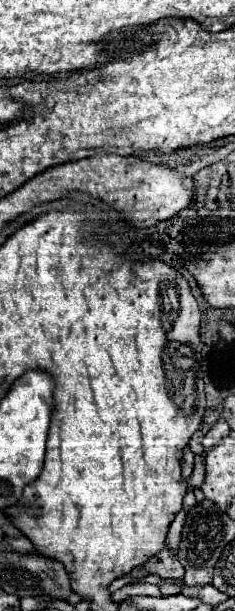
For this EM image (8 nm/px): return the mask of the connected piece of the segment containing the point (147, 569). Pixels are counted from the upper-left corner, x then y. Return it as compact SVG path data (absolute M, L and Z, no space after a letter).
M164 545L164 549L156 555L152 555L144 565L132 569L128 573L128 577L132 579L132 583L138 583L142 577L146 575L158 575L158 577L172 577L172 579L182 579L184 575L184 567L176 557L176 551L170 549L168 545Z

